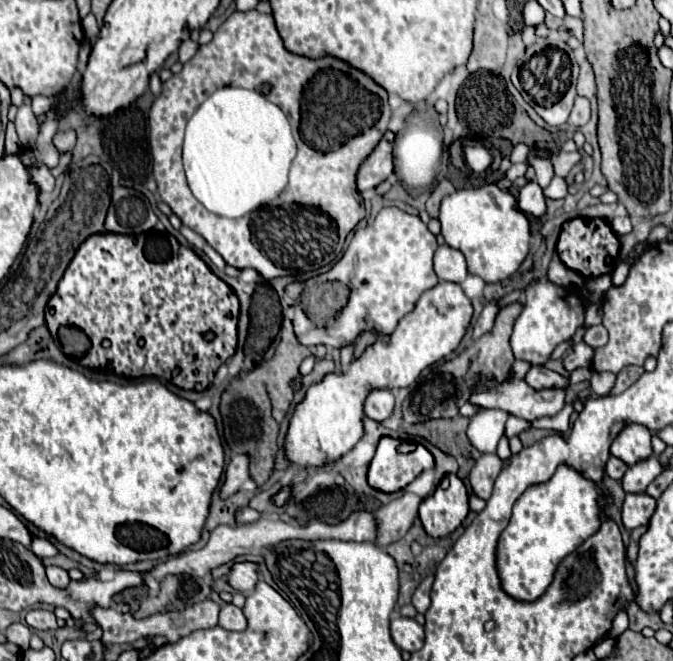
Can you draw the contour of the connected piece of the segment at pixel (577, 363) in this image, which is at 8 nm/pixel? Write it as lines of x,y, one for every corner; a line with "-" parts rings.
579,341
575,347
573,347
573,353
565,357
563,365
565,369
573,371
577,367
589,367
591,365
591,359
593,359
593,347
589,347
587,343

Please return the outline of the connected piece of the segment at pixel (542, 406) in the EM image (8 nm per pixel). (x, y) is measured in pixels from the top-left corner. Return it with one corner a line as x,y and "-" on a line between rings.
507,379
505,383
483,383
473,397
471,403
485,409
503,409
515,417
535,421
541,417
557,415
565,405
563,389
531,389
525,381

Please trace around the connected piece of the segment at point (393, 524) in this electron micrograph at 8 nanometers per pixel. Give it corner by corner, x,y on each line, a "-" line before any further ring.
403,493
399,499
381,507
375,513
375,521
377,521
375,545
387,547
387,545
403,539
413,523
413,517
417,515
419,503
421,503
421,497
417,497
413,493

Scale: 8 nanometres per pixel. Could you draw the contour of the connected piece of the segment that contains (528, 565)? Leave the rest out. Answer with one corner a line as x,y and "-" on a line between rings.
561,465
557,469
557,473
551,477
551,481
543,483
543,485
533,485
531,489
527,489
527,493
523,493
523,497
515,503
509,527
501,533
499,545
497,545
497,569
499,569
499,577
503,581
503,589
521,601
533,601
537,599
551,583
555,565
571,551
577,549
579,541
583,541
583,537
589,537
595,533
595,529
599,529
599,505
597,505
597,497
603,491
593,485
591,481
583,479
581,473
577,473
575,469
569,469
565,465

